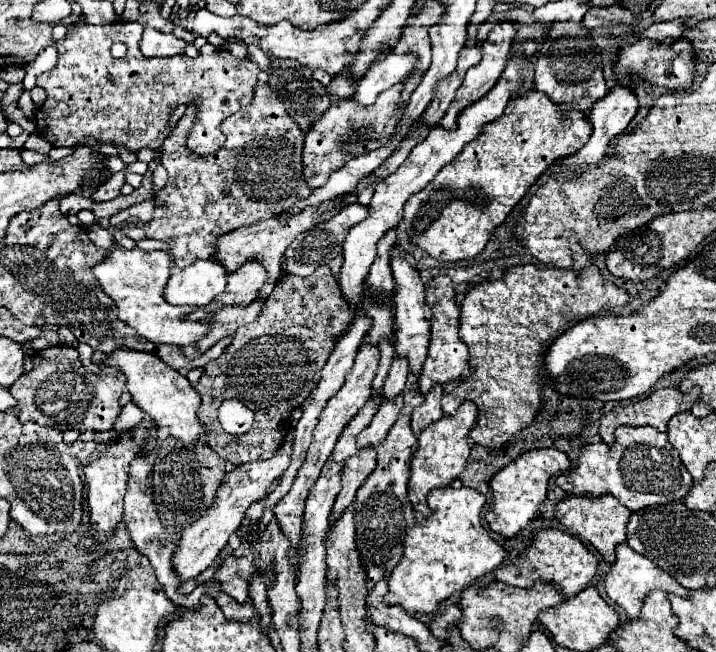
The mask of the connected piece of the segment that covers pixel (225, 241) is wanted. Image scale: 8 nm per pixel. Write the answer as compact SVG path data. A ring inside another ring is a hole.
M323 202L321 206L317 208L307 208L307 210L301 210L299 214L291 216L291 218L269 218L269 220L261 220L257 224L251 224L251 226L243 226L239 230L233 230L231 234L225 234L223 238L219 238L219 244L217 244L217 254L215 258L229 270L229 272L235 272L243 262L251 260L251 258L257 258L259 262L263 262L265 270L267 270L268 281L264 284L263 288L259 292L257 298L267 298L281 274L281 258L287 250L287 246L293 242L295 236L299 236L303 230L309 230L311 226L319 224L323 220L323 214L327 214L329 210L335 208L335 202Z

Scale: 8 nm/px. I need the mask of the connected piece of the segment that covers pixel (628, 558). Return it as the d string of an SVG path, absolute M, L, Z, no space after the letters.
M619 544L619 548L617 548L617 562L613 564L611 572L605 578L605 590L607 590L607 596L615 604L619 604L627 612L627 616L631 620L639 618L639 610L643 608L643 598L647 598L647 594L651 590L665 590L665 592L671 592L671 594L677 594L677 596L685 596L685 598L689 596L689 590L685 590L681 584L677 584L677 580L671 574L663 572L649 558L633 552L627 544Z

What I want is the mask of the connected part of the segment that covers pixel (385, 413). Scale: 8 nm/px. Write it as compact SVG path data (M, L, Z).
M401 394L395 400L385 400L379 406L377 414L373 416L371 424L363 430L363 434L359 434L359 438L357 438L359 448L377 448L387 438L401 408L403 408L403 396Z

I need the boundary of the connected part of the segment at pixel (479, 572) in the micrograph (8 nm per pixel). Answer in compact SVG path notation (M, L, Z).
M451 486L433 490L429 494L429 508L431 508L431 516L423 524L415 524L413 528L407 530L403 542L403 558L389 576L389 594L385 596L385 602L391 606L401 606L411 614L435 616L447 598L451 598L453 594L461 594L465 588L477 584L485 574L495 572L499 566L503 566L509 560L509 554L501 544L497 544L487 534L483 526L487 498L477 490L451 488Z

